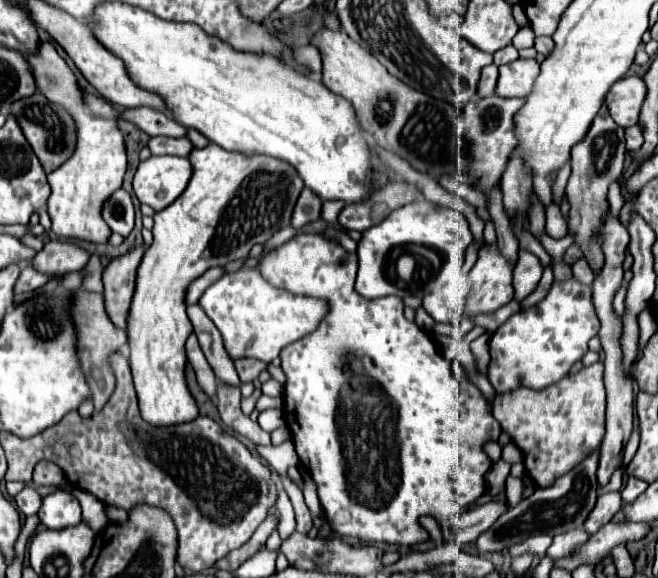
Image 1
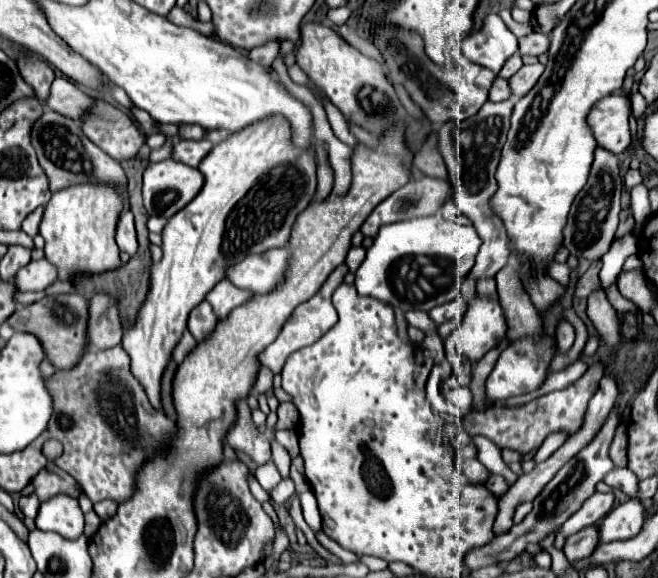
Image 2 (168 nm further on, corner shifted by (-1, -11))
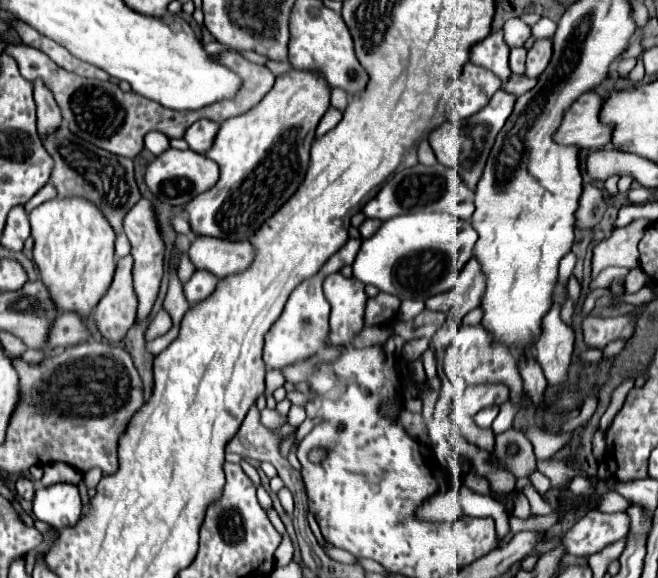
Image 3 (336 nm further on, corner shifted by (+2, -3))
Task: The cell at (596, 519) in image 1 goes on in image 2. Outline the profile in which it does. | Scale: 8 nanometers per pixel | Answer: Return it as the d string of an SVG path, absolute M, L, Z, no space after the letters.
M591 524L591 526L585 526L583 530L579 530L577 534L573 534L571 538L567 538L563 552L565 552L567 560L573 562L573 560L591 556L593 550L597 548L597 544L599 544L599 532L595 532L595 524Z

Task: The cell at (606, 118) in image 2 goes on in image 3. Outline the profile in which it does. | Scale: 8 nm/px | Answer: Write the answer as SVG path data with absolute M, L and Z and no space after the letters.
M594 92L582 94L564 114L564 122L560 122L554 140L558 144L578 146L584 150L604 148L610 142L612 128L602 124L598 118L602 102L604 98Z

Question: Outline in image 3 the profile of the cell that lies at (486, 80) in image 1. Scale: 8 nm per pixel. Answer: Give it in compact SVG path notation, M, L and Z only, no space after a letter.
M512 74L510 80L504 84L504 90L508 90L510 94L514 96L520 96L524 92L528 92L528 88L536 86L536 78L528 78L528 76L518 76L518 74Z

